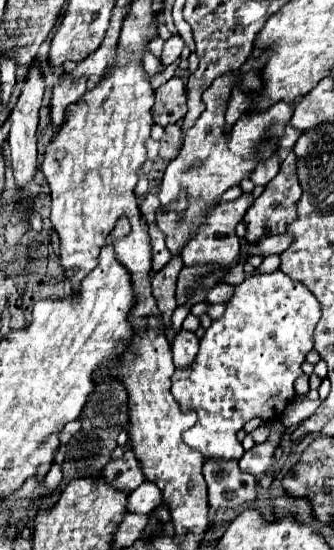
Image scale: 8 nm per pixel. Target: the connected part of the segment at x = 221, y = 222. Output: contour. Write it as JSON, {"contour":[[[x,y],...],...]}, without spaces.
{"contour":[[[242,192],[240,198],[232,200],[232,202],[218,202],[214,206],[214,210],[206,216],[204,224],[200,226],[198,234],[182,248],[182,260],[186,266],[196,266],[196,264],[220,264],[226,268],[232,268],[236,264],[238,252],[240,252],[240,240],[236,238],[236,224],[244,218],[246,210],[252,206],[254,202],[254,194],[246,194]]]}

